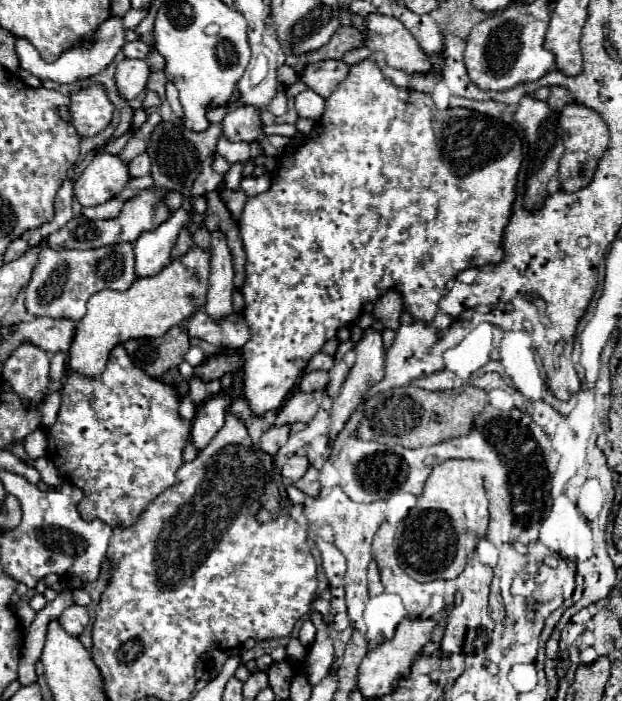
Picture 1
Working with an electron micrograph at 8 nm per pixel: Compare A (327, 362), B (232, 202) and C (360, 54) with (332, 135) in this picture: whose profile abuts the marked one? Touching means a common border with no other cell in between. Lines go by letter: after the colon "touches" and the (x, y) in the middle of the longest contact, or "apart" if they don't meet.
A: touches (310, 359)
B: touches (243, 209)
C: touches (360, 61)

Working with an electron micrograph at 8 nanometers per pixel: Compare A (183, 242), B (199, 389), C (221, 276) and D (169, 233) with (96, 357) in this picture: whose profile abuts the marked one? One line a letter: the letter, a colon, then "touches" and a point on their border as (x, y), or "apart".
A: touches (183, 254)
B: apart
C: touches (208, 279)
D: touches (157, 272)

